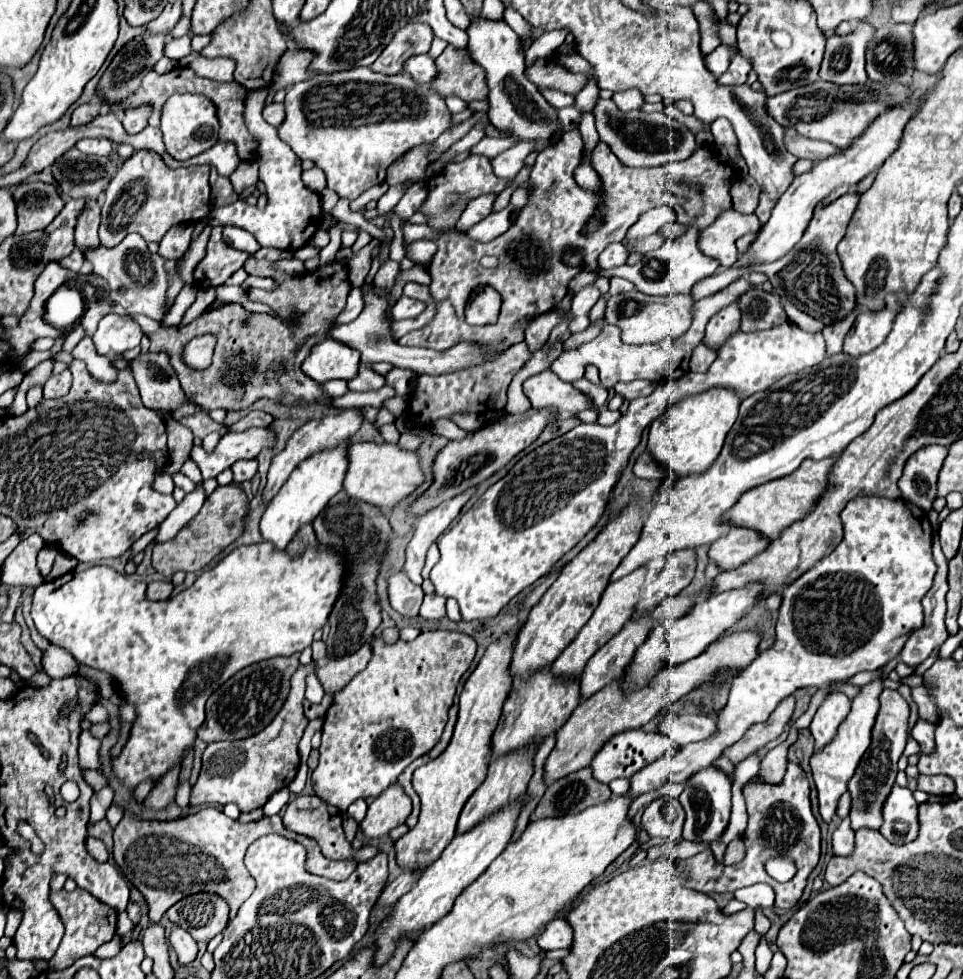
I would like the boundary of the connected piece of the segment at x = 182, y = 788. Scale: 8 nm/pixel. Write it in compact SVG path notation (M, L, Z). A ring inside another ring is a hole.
M180 780L180 786L178 786L178 792L176 792L176 804L180 808L188 808L190 806L190 790L192 786L188 782L182 782Z

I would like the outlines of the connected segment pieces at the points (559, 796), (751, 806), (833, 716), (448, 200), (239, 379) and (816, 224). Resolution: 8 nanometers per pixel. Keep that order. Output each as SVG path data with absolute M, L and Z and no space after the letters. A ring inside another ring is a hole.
M590 768L572 772L546 788L544 798L538 808L530 816L530 820L566 816L580 810L586 810L594 804L606 802L612 798L612 790L608 784L602 784L594 778Z
M796 762L786 764L786 774L780 784L768 784L764 780L748 782L744 786L744 796L748 806L748 826L742 834L742 840L746 844L744 860L734 866L724 866L714 858L712 850L704 850L688 858L686 862L690 870L688 884L700 892L712 894L712 892L730 892L730 890L738 890L758 882L766 882L776 890L776 906L792 908L800 900L806 886L806 878L814 870L820 858L820 828L810 810L808 794L810 794L810 786L806 780L806 772ZM776 856L790 856L796 864L796 874L786 884L778 884L764 870L766 860Z
M836 692L836 694L826 696L826 700L820 704L820 708L810 724L814 742L816 742L814 752L822 750L826 744L832 742L832 738L838 732L838 726L844 722L848 712L850 712L850 700L846 694Z
M468 156L464 162L452 162L446 166L444 176L440 178L432 178L428 182L428 198L422 204L422 212L426 212L430 216L430 226L444 230L444 226L454 226L462 214L462 210L466 208L466 204L480 196L480 194L488 194L488 192L502 192L510 182L504 182L502 178L496 178L494 170L492 170L492 162L486 156Z
M332 262L328 266L316 268L314 272L302 274L302 278L288 278L288 274L278 274L280 288L274 292L252 288L248 298L262 302L274 310L272 314L256 314L244 310L242 304L224 304L220 308L204 312L192 324L186 326L164 326L148 316L132 316L142 326L144 334L150 336L150 350L164 350L172 354L172 366L176 366L180 384L188 398L204 410L242 410L252 406L260 398L272 398L278 402L296 400L296 404L322 404L332 406L332 396L322 388L322 382L308 378L300 366L308 358L310 350L330 338L330 328L336 326L336 318L346 306L346 296L350 292L348 266L342 262ZM202 334L212 334L216 338L216 350L212 366L204 370L190 368L184 360L184 346Z
M850 190L844 196L840 196L838 200L828 202L824 206L818 206L814 210L814 218L810 220L802 240L786 256L782 256L776 262L764 264L764 266L750 266L748 270L736 270L736 266L719 266L713 275L708 276L704 282L698 282L692 288L692 296L696 300L700 300L708 294L714 294L716 290L722 290L722 286L728 286L736 278L740 278L752 270L758 270L770 278L770 282L774 284L774 292L780 294L784 302L792 302L796 308L822 320L826 326L844 320L850 312L854 312L856 298L854 298L854 290L852 290L850 280L844 276L842 262L836 254L836 246L844 238L848 224L858 208L858 202L860 202L860 194L856 190Z

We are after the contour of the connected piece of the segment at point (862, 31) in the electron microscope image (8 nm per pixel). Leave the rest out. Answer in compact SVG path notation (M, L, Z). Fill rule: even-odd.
M860 20L850 34L834 34L832 38L828 38L820 78L836 84L866 82L866 50L874 34L876 28L866 20Z

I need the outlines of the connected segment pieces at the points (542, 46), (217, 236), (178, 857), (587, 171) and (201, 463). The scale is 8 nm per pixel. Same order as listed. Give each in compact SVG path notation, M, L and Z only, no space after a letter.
M568 28L544 32L544 34L534 42L534 46L528 48L528 52L526 52L526 62L532 64L532 62L538 60L538 58L546 58L546 56L550 58L552 54L556 54L556 48L564 44L566 36L568 36Z
M214 226L208 240L206 256L198 262L194 270L196 288L216 288L224 284L246 262L246 258L246 252L240 252L222 242L222 234Z
M216 808L200 810L198 814L180 818L176 822L138 822L130 814L124 814L124 818L114 830L114 862L146 898L148 918L152 922L160 922L160 918L170 906L190 894L196 894L196 890L220 894L230 906L232 920L240 904L244 904L244 900L250 898L256 888L254 878L244 866L246 848L256 838L272 832L298 840L306 846L306 870L311 874L320 874L330 880L346 880L356 868L354 858L328 860L326 856L322 856L316 840L286 830L278 814L264 816L258 822L240 824L236 820L230 820L222 810Z
M582 162L576 172L574 172L574 180L578 182L580 188L584 190L590 190L590 192L598 192L602 188L602 180L600 176L592 170L592 166L588 162Z
M272 424L248 428L244 432L226 432L212 454L206 454L202 446L194 445L190 458L198 464L202 478L214 478L222 470L230 468L236 460L248 460L256 458L262 448L274 448L276 444L276 432Z

